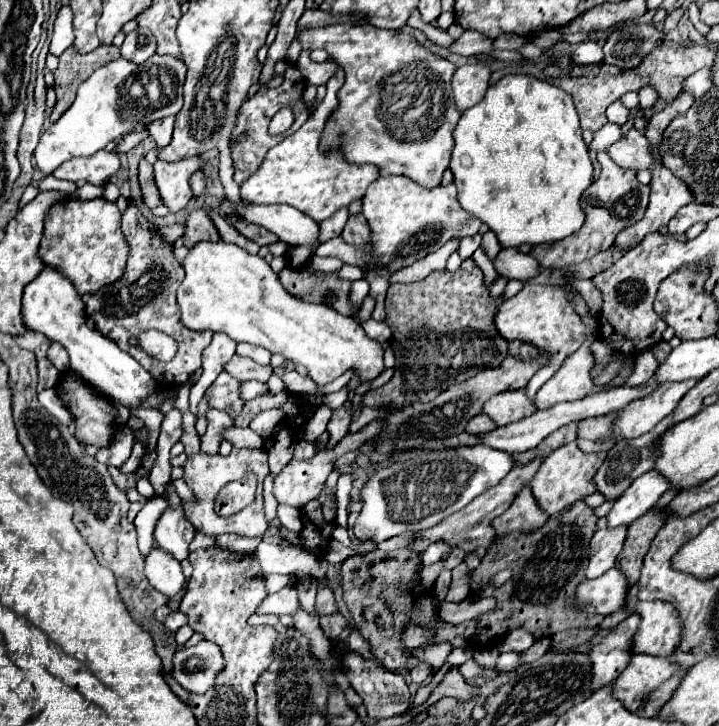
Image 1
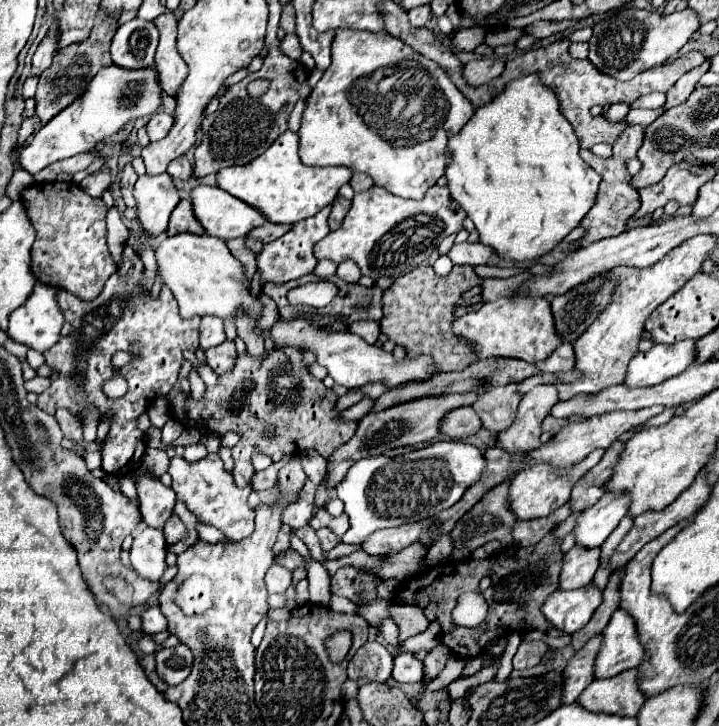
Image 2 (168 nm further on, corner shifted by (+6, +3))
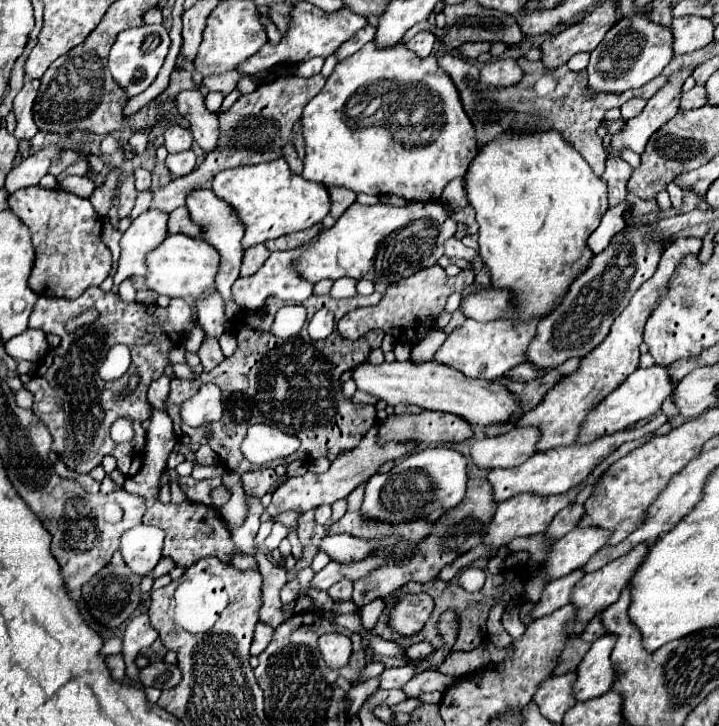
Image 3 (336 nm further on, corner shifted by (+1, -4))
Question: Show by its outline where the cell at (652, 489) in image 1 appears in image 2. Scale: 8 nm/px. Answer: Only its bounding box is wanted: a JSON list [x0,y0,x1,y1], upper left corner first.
[572,492,630,548]

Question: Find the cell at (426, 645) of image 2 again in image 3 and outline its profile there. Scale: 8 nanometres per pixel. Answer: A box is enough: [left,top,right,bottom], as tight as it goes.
[351,661,385,686]

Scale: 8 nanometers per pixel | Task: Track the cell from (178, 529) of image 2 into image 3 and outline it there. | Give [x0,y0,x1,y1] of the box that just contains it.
[145,503,239,567]

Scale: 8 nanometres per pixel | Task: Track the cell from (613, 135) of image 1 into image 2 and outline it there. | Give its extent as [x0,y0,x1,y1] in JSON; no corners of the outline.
[606,102,630,122]

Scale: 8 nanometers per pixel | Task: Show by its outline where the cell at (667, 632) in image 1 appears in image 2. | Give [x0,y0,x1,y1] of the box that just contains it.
[596,610,644,680]

